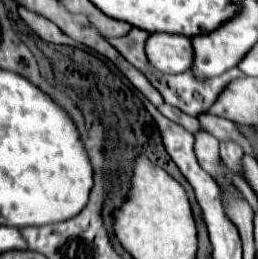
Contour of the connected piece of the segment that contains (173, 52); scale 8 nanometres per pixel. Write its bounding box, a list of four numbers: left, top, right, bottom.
[146,34,194,74]

